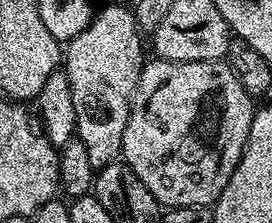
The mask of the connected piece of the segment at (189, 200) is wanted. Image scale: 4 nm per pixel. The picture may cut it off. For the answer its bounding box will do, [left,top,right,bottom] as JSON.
[120,60,254,207]

